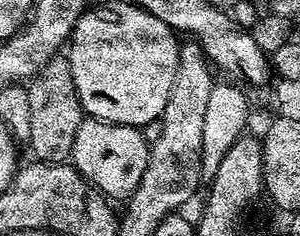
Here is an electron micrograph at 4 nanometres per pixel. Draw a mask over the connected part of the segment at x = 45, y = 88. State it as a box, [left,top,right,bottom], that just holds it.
[27,57,83,162]

